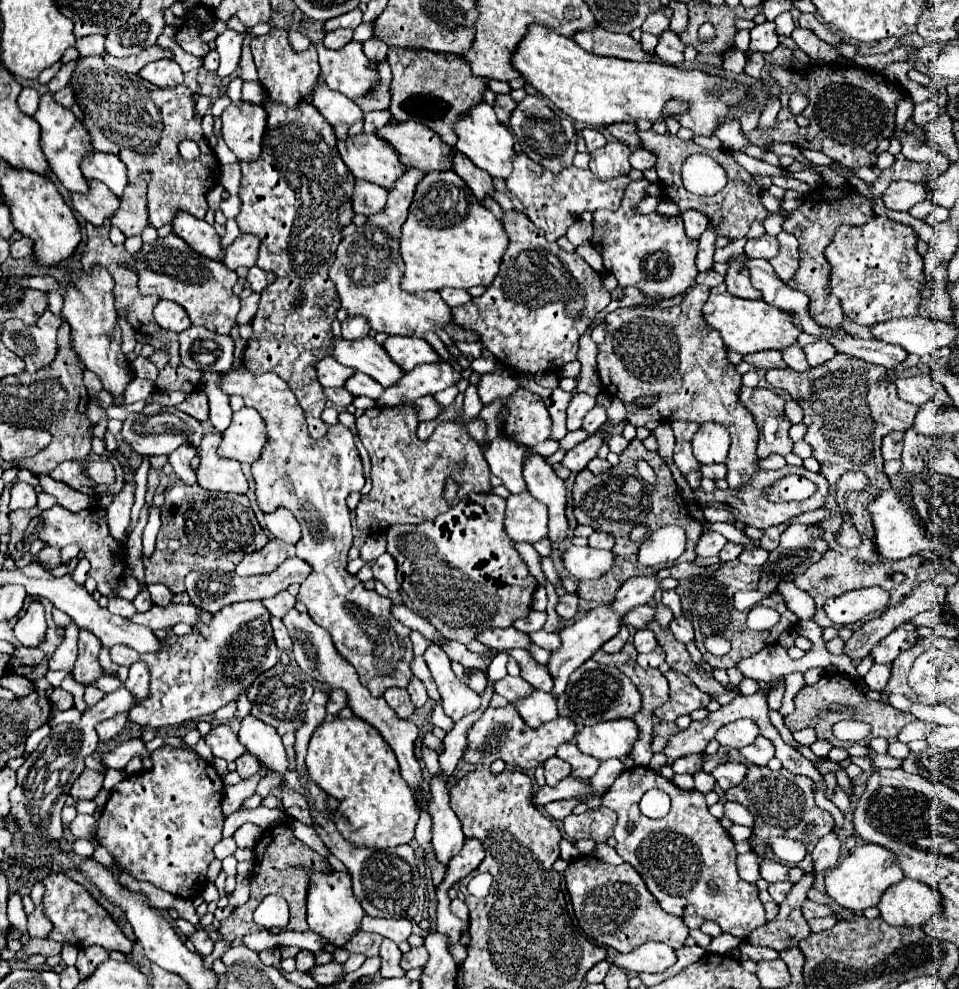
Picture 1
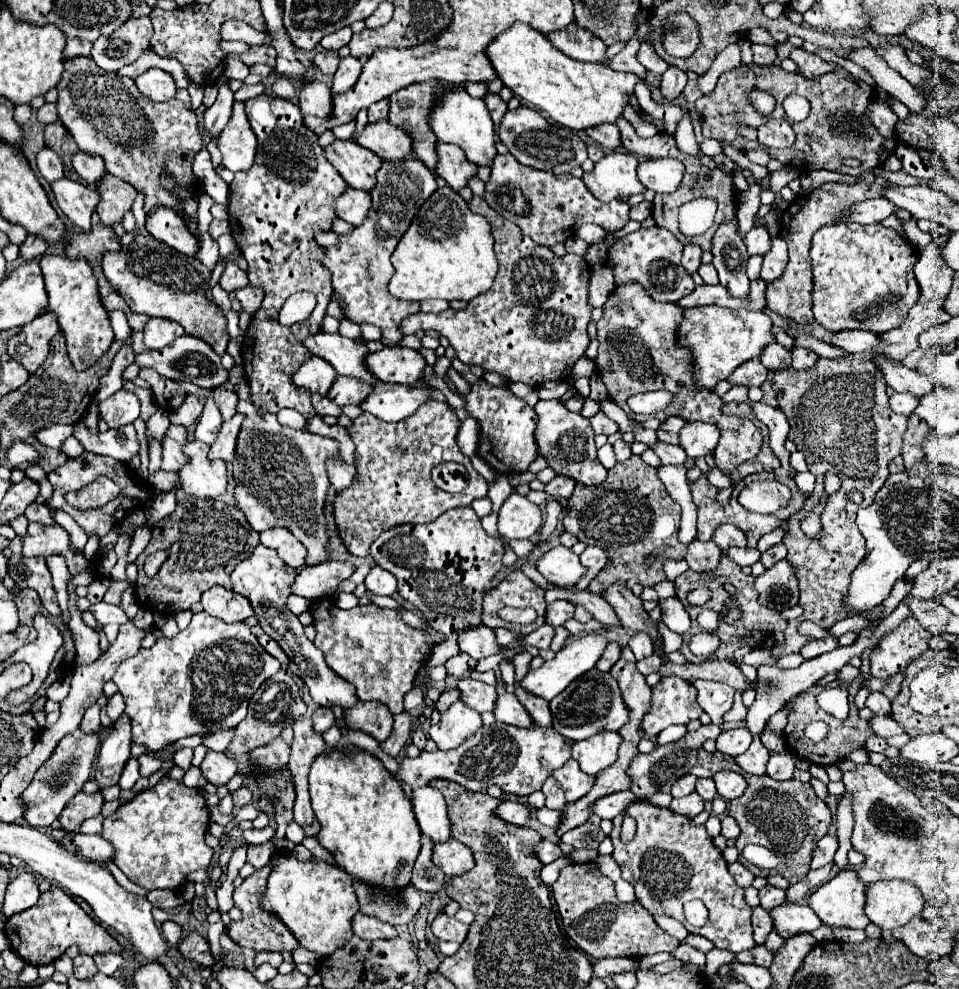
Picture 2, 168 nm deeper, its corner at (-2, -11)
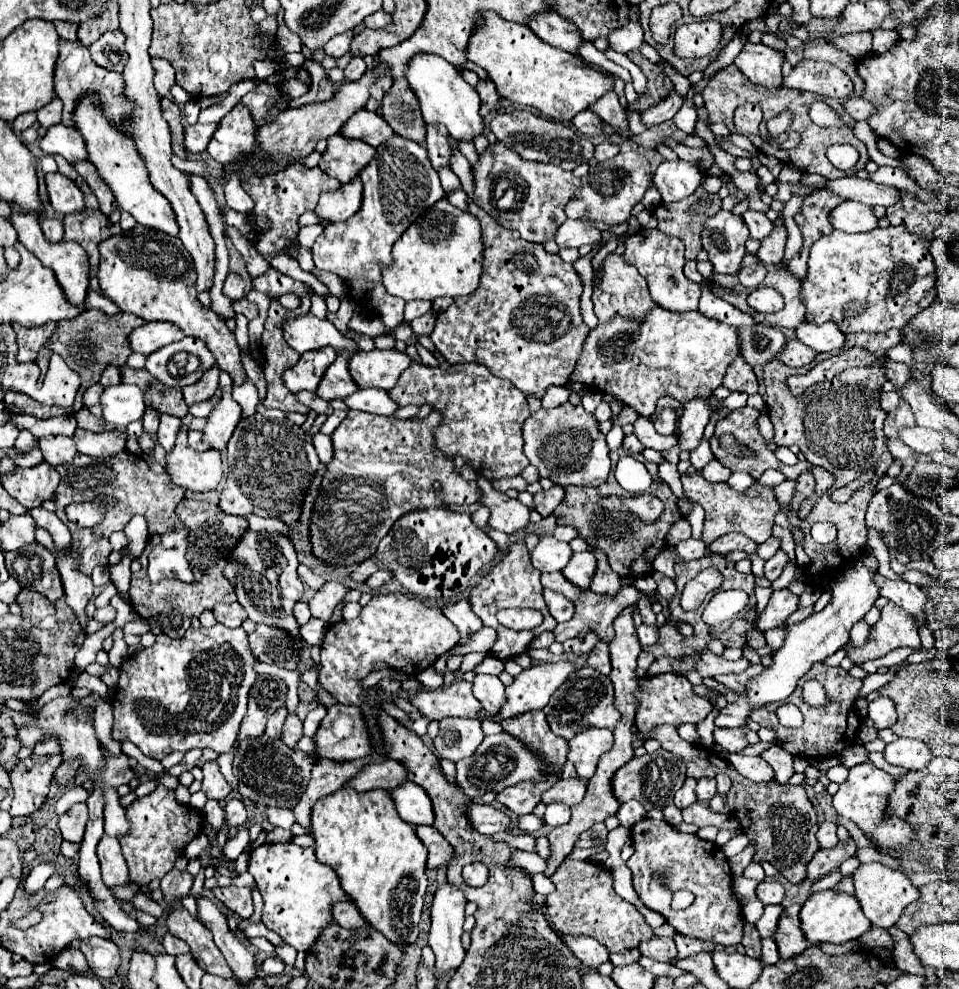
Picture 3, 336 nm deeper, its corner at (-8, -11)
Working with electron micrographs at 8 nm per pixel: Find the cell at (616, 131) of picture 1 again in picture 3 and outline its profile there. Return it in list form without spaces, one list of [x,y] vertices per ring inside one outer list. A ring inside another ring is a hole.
[[[585,109],[583,113],[577,113],[577,115],[571,119],[571,123],[573,123],[583,135],[587,135],[587,137],[601,133],[601,119],[599,119],[595,113],[591,113],[589,109]]]

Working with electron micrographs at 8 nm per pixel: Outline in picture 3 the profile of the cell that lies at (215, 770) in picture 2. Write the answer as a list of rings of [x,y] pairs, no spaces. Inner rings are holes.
[[[209,761],[203,765],[201,791],[207,795],[207,799],[215,799],[215,801],[223,801],[231,793],[231,787],[227,785],[225,777],[219,773],[219,767],[215,761]]]

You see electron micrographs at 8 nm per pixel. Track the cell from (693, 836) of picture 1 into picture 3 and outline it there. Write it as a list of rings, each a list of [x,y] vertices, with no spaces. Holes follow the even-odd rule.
[[[643,819],[631,829],[635,853],[627,861],[633,873],[633,887],[645,907],[665,917],[681,935],[713,941],[715,945],[739,945],[743,937],[743,915],[731,887],[731,867],[727,857],[719,853],[715,843],[703,841],[697,835],[675,831],[667,821]],[[677,889],[689,889],[695,895],[691,907],[671,911],[671,895]]]

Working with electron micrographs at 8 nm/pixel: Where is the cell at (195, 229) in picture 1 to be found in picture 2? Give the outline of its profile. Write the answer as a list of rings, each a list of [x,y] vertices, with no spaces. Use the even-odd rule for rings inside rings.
[[[157,207],[147,217],[147,231],[161,243],[177,249],[179,253],[187,257],[197,257],[201,243],[199,239],[189,231],[185,221],[167,207]]]

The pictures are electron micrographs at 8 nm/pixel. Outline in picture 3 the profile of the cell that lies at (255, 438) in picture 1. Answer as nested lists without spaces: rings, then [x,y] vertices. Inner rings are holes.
[[[221,373],[219,389],[221,389],[221,397],[207,415],[207,425],[203,427],[203,441],[211,449],[225,451],[227,441],[241,419],[241,407],[231,399],[233,381],[231,377],[227,377],[227,373]]]

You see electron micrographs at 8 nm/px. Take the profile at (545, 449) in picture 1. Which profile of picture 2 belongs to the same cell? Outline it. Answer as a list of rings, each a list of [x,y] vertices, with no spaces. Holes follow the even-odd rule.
[[[513,491],[499,509],[499,533],[505,539],[531,539],[543,527],[541,507]]]

